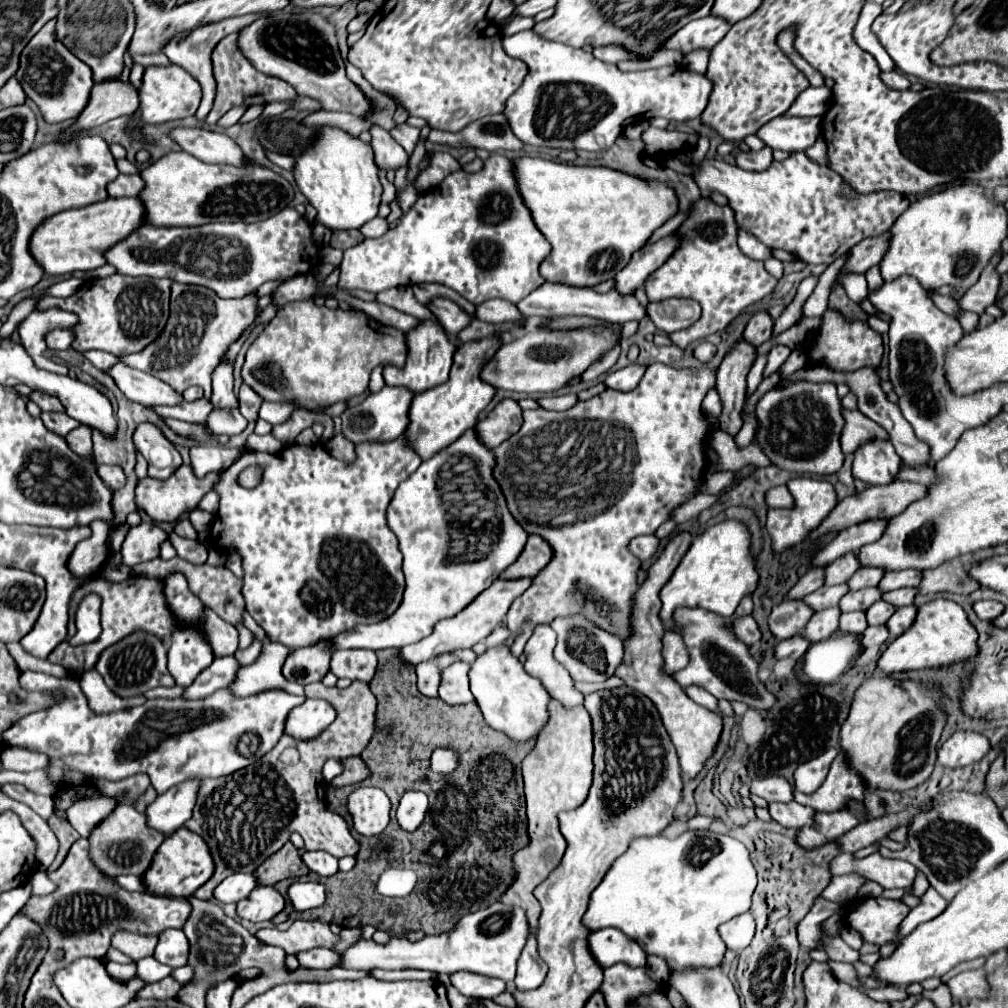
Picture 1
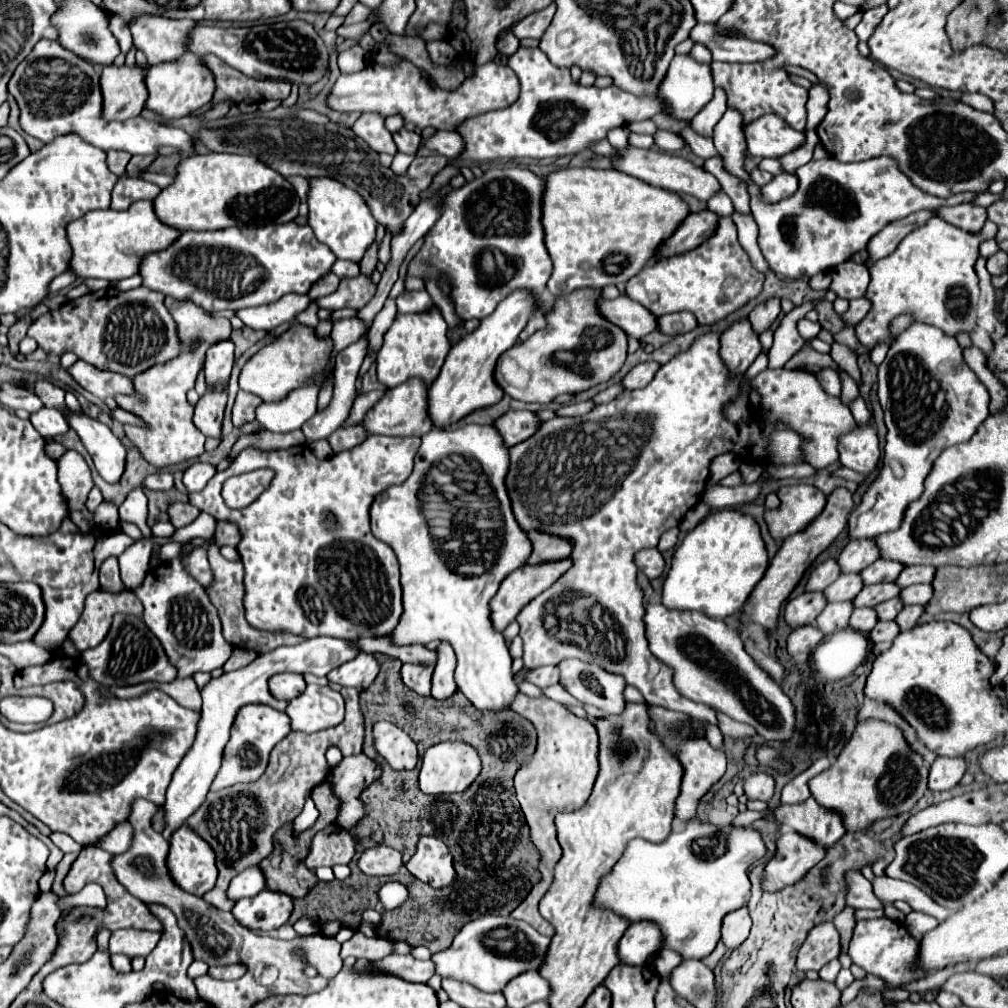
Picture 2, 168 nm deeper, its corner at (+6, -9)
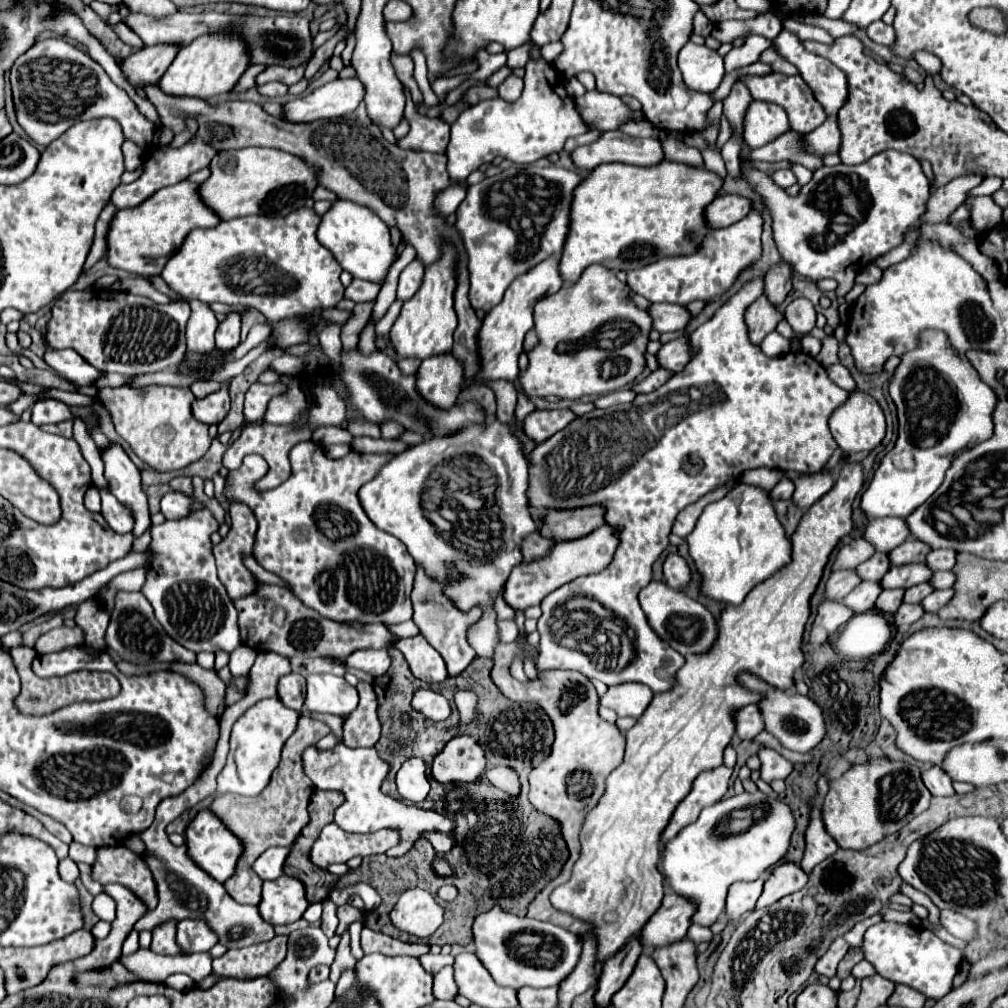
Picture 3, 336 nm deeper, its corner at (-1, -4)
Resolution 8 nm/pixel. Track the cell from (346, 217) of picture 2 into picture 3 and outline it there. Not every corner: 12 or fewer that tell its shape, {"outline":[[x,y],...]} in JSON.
{"outline":[[336,200],[318,240],[354,278],[384,282],[390,230],[368,208]]}

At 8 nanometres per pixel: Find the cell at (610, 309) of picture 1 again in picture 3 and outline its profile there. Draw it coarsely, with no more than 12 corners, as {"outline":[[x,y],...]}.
{"outline":[[650,304],[658,332],[684,330],[692,320],[678,304]]}

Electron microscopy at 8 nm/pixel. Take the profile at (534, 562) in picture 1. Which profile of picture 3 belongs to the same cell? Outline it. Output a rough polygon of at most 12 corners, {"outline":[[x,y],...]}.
{"outline":[[604,508],[546,512],[540,534],[578,540],[604,524]]}

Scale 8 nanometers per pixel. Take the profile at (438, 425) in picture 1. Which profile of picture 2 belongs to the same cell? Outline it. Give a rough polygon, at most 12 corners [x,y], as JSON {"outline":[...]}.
{"outline":[[523,291],[465,333],[429,387],[435,427],[501,401],[493,371],[535,313]]}

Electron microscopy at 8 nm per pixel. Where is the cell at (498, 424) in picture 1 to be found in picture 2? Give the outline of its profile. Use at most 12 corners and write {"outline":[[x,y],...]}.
{"outline":[[509,411],[495,421],[505,447],[535,435],[533,411]]}

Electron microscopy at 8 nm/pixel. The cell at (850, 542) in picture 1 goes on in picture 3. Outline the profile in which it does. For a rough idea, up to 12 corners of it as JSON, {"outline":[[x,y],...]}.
{"outline":[[942,330],[890,380],[898,440],[860,508],[910,516],[998,402]]}

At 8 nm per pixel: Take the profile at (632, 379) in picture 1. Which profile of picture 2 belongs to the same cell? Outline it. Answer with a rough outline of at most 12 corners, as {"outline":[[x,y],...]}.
{"outline":[[647,361],[623,379],[625,389],[641,389],[653,381],[661,365]]}

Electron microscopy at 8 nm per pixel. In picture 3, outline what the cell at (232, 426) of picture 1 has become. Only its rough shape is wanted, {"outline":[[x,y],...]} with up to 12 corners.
{"outline":[[228,384],[194,400],[192,414],[204,424],[220,424],[228,414]]}

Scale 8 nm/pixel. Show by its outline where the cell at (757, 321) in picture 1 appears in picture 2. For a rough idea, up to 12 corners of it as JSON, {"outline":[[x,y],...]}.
{"outline":[[779,299],[755,305],[749,321],[757,333],[781,313]]}

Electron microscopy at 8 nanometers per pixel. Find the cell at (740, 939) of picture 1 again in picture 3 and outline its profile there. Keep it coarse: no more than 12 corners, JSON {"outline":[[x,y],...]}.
{"outline":[[764,880],[730,886],[728,920],[740,922],[756,908]]}

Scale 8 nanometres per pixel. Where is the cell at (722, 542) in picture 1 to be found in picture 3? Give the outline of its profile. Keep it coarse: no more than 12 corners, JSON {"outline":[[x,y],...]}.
{"outline":[[736,484],[686,536],[724,604],[790,562],[766,490]]}

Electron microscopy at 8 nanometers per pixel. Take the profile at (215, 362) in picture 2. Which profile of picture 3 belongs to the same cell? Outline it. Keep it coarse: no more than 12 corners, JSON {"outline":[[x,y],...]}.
{"outline":[[228,314],[216,330],[216,348],[240,344],[240,316]]}

